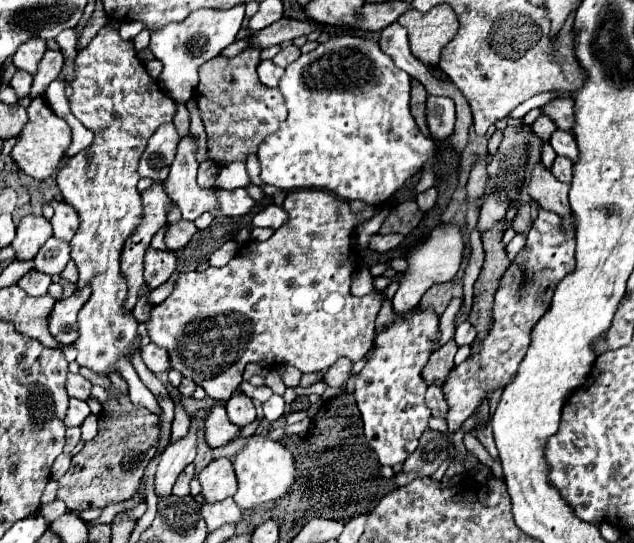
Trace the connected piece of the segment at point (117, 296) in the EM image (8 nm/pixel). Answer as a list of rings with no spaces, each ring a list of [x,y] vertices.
[[[103,26],[91,44],[79,52],[71,88],[71,112],[95,134],[91,146],[67,158],[65,166],[57,172],[57,186],[65,202],[69,202],[81,218],[81,226],[71,240],[71,258],[79,268],[77,286],[83,288],[89,284],[93,290],[89,302],[79,312],[79,338],[73,346],[79,352],[79,366],[107,376],[117,372],[113,364],[121,356],[139,352],[139,346],[135,346],[139,344],[139,324],[133,314],[123,308],[127,282],[119,270],[119,260],[123,244],[137,228],[143,212],[141,194],[137,190],[139,158],[159,124],[173,120],[177,104],[159,88],[159,82],[147,74],[133,42],[121,40],[119,32],[109,26]]]

